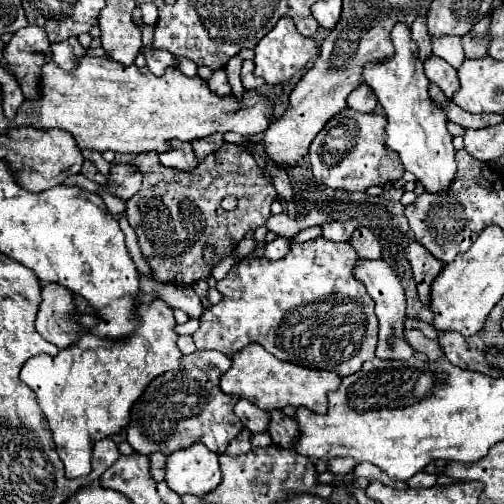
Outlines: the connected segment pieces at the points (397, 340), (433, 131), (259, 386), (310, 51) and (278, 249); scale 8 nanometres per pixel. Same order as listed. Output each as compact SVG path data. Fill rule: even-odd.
M358 258L352 270L354 278L362 282L376 302L376 316L380 320L380 334L378 334L378 348L376 356L378 358L390 358L390 360L406 360L414 354L410 344L404 340L404 318L406 318L406 296L404 288L396 276L396 272L384 262L384 260L368 260L368 258Z
M396 24L392 34L390 34L392 42L394 42L394 56L388 62L376 62L372 66L364 68L364 82L374 90L378 102L382 104L386 118L388 118L388 126L386 126L386 144L390 150L396 150L400 154L400 160L404 164L404 168L408 172L412 172L416 176L416 180L422 184L422 188L426 192L444 192L450 188L454 174L456 174L456 162L454 162L454 146L452 146L452 134L446 130L446 118L444 112L436 106L432 106L430 102L430 94L428 94L428 78L424 76L424 68L418 54L416 44L410 38L410 28L404 24Z
M246 346L236 356L232 356L232 368L220 378L220 388L226 394L234 394L250 400L262 410L282 410L286 406L308 408L312 412L326 414L328 412L328 392L340 386L342 378L336 372L326 370L310 370L294 364L280 362L272 354L268 354L262 346Z
M280 18L278 24L258 42L254 52L256 52L256 56L254 56L254 62L256 62L254 74L264 78L266 84L282 84L282 82L290 80L298 70L302 70L310 60L316 58L318 46L312 38L306 38L296 30L292 18Z
M276 238L274 242L268 242L268 244L266 244L266 248L264 248L264 258L268 258L268 260L282 258L282 256L288 252L288 246L290 246L290 240L286 240L286 238Z

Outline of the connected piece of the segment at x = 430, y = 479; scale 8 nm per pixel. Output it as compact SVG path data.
M420 472L416 474L416 478L410 478L406 484L408 488L430 488L436 484L436 474L426 474L426 472Z

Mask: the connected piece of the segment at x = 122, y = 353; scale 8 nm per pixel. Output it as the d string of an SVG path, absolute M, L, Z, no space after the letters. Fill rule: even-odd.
M156 298L150 306L138 308L138 320L138 332L126 340L100 340L84 330L76 346L60 350L54 358L32 356L20 372L20 378L36 392L40 408L48 418L68 478L90 474L94 444L130 426L130 410L154 378L182 368L172 308Z

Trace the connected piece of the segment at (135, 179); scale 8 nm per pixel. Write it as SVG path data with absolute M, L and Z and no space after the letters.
M114 164L110 168L108 186L110 186L112 194L124 202L140 190L140 182L142 182L140 172L130 164Z

